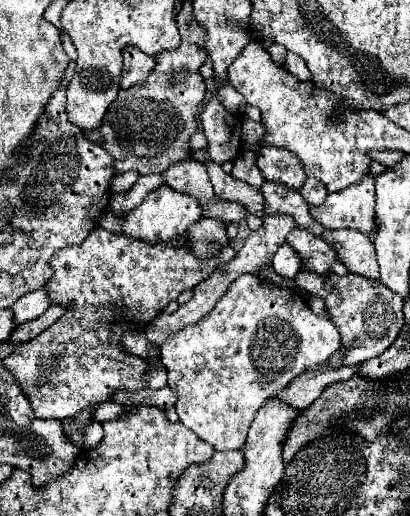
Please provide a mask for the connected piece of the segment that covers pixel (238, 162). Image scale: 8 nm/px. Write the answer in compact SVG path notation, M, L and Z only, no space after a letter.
M241 152L233 160L231 176L235 180L241 180L241 182L249 184L251 188L261 188L263 186L263 176L261 176L259 168L255 168L255 154L253 152Z

